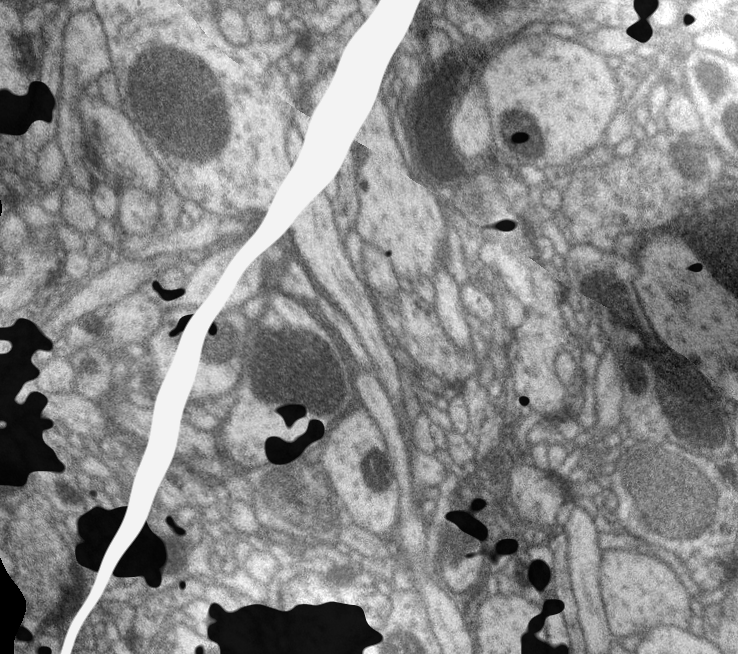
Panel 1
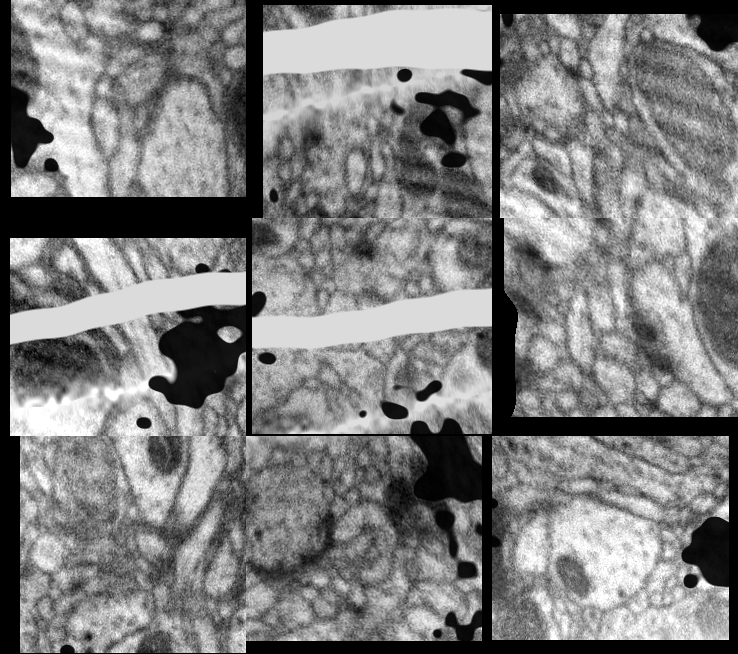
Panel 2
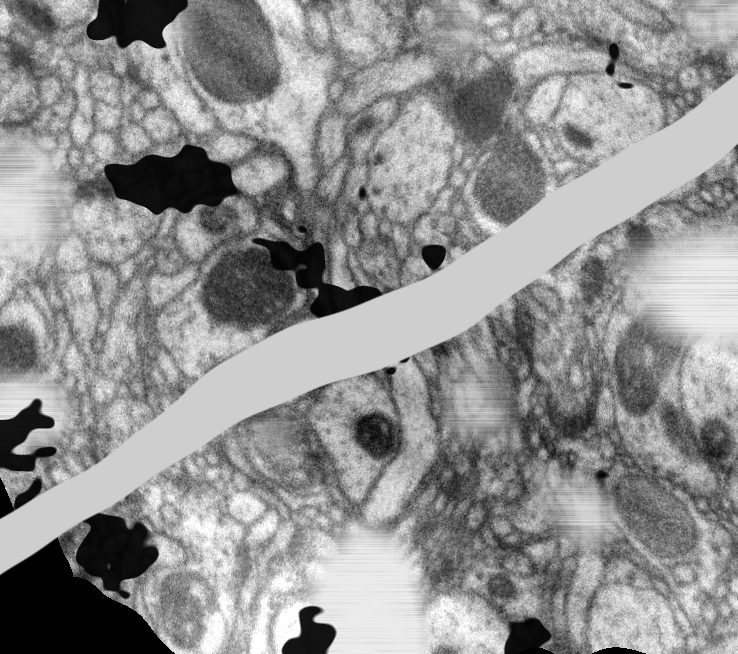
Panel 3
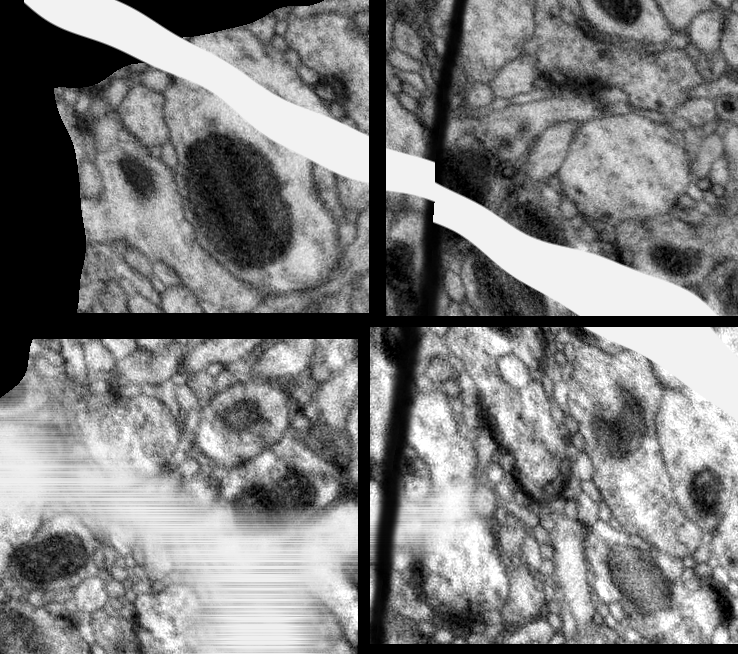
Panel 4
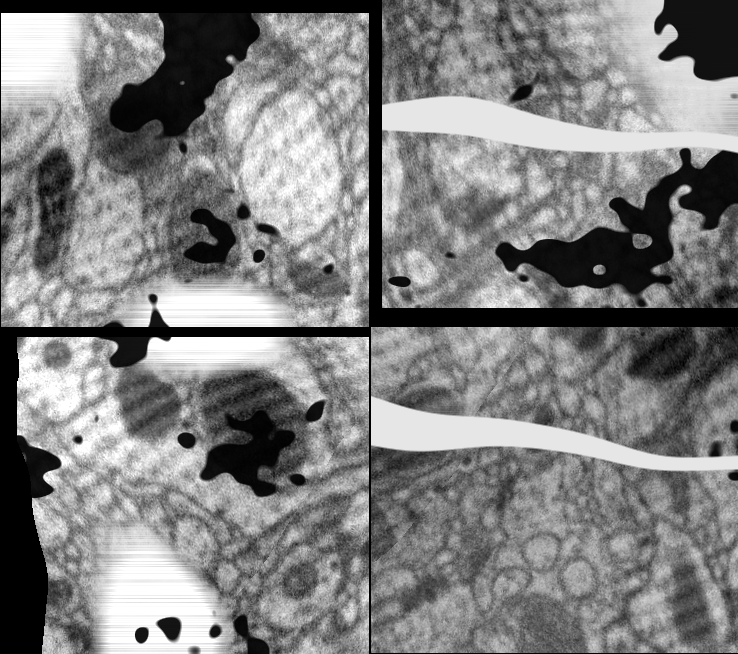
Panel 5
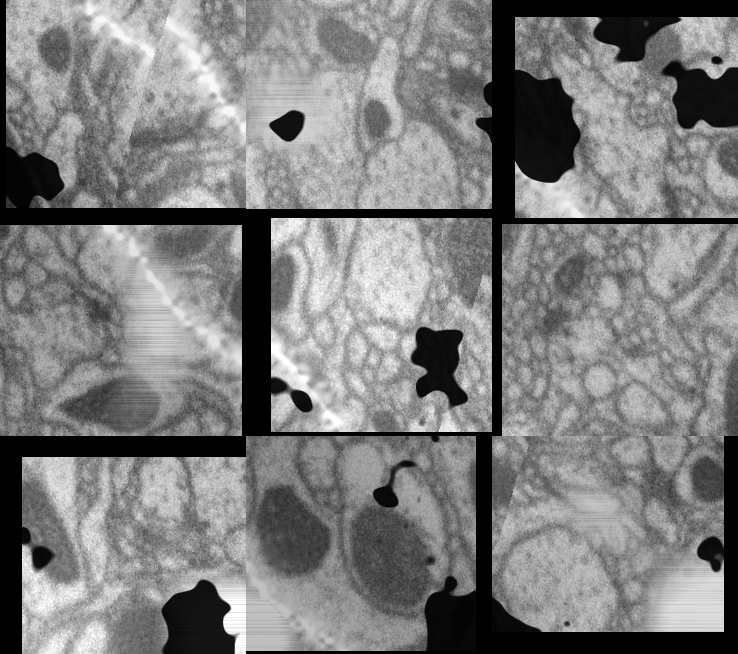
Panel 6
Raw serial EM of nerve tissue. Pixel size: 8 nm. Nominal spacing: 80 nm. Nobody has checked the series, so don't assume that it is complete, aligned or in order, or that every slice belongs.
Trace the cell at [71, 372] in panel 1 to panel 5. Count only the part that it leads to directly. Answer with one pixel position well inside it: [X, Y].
[463, 346]

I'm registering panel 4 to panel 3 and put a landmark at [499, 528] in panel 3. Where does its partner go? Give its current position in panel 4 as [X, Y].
[484, 617]

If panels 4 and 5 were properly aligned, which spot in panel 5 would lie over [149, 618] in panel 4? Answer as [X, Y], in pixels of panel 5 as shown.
[520, 484]

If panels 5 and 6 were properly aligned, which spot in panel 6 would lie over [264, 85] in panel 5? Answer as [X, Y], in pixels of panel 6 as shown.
[517, 516]

